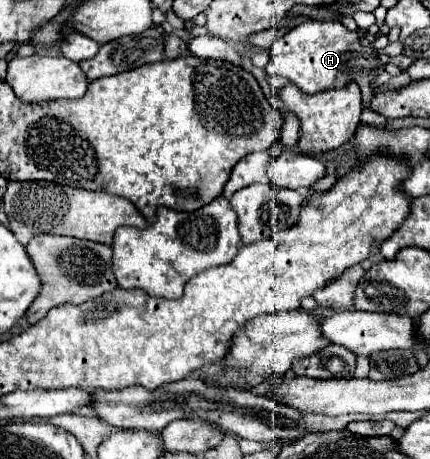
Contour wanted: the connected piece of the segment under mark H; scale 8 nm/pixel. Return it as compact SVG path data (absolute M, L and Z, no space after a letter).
M307 21L307 23L293 27L287 35L283 35L273 45L271 63L267 67L267 73L281 75L281 77L289 79L291 83L295 83L305 93L319 93L319 91L333 89L333 87L345 87L349 81L355 81L361 87L365 103L371 103L371 99L373 99L371 85L383 71L385 71L385 65L381 63L379 53L375 49L371 49L369 45L361 45L357 33L345 29L339 21Z

